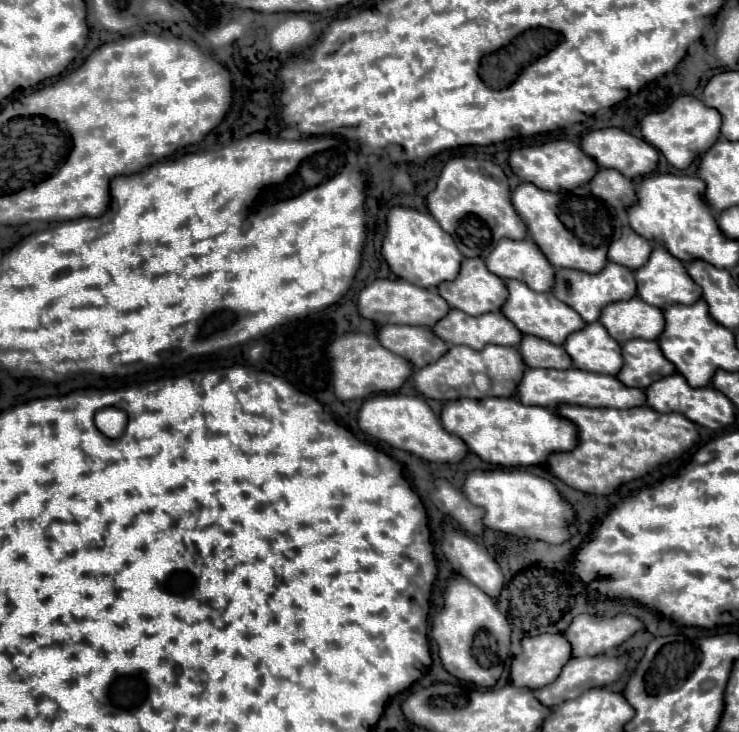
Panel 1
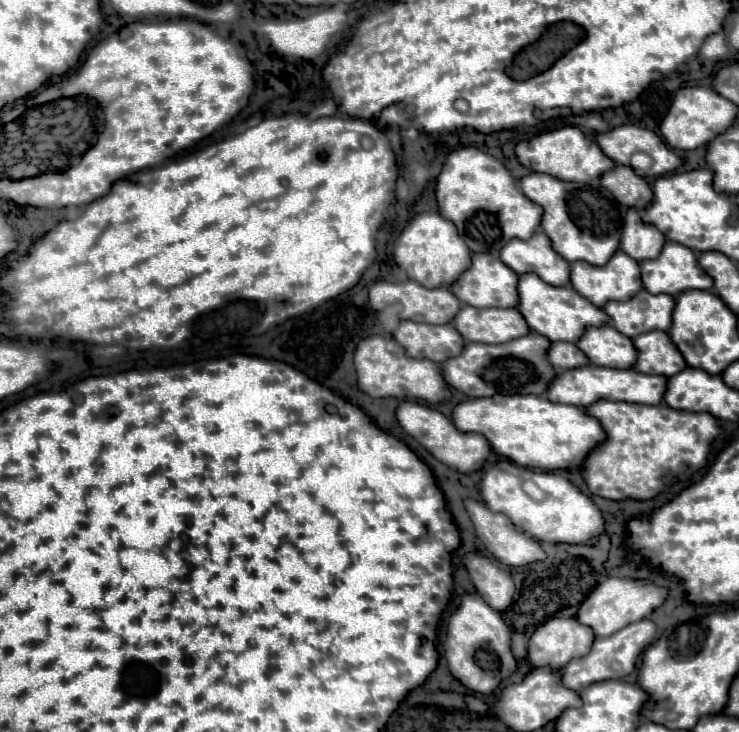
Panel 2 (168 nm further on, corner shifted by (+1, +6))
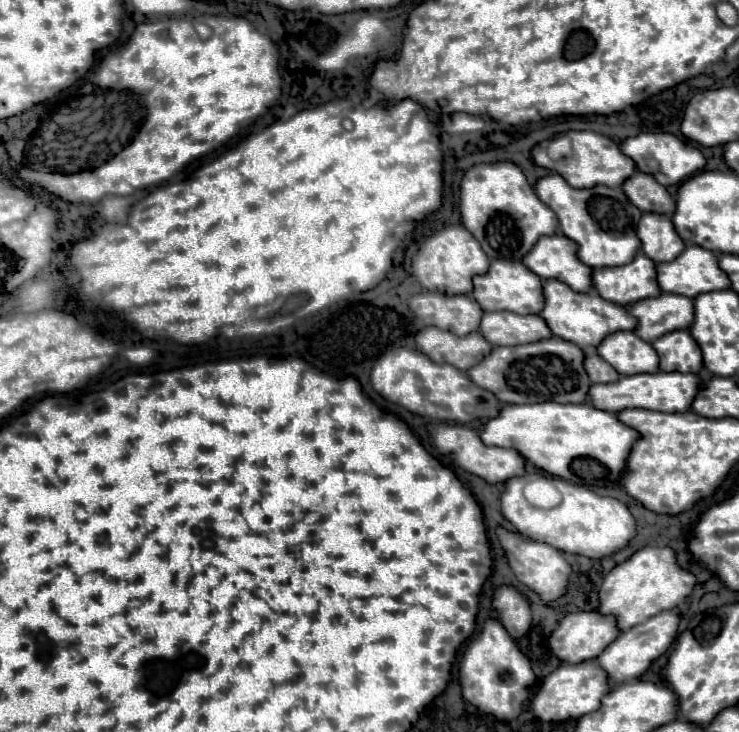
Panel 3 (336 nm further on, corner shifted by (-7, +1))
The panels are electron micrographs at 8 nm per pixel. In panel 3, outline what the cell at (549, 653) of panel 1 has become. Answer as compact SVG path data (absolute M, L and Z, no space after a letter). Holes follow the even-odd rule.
M577 611L577 613L567 613L559 627L551 633L549 645L551 651L563 661L563 663L583 663L583 661L591 661L597 659L599 653L603 653L603 649L613 643L619 635L619 627L613 615L601 615L599 611Z

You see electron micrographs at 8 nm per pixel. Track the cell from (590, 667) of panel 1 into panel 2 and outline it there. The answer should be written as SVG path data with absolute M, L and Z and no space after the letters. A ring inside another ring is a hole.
M641 620L641 622L633 622L629 626L625 626L623 630L619 630L617 634L609 636L609 638L597 638L591 646L591 650L581 656L575 658L573 662L569 662L563 670L561 670L561 684L569 690L581 690L589 684L595 682L603 682L603 680L619 680L625 678L627 674L633 672L637 656L643 652L645 646L651 644L651 640L655 638L655 624L651 620Z

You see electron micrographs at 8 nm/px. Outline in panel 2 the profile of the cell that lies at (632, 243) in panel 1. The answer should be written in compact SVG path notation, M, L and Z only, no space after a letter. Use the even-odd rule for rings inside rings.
M631 208L625 216L619 248L625 254L629 254L633 260L641 262L641 260L657 258L663 244L665 244L665 236L655 226L641 222L639 210Z

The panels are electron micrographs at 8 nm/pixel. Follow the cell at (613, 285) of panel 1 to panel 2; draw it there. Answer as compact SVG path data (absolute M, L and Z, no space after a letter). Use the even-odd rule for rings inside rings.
M617 250L605 266L589 266L587 262L573 262L571 264L571 286L593 306L603 308L605 302L609 300L625 300L637 294L637 290L641 290L639 264L621 250Z

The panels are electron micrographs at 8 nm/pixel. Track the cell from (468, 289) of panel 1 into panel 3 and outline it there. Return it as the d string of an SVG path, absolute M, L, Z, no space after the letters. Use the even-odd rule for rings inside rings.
M493 259L489 271L485 275L477 275L473 279L473 285L475 285L473 299L481 305L483 311L511 311L517 315L531 315L541 313L545 303L541 277L527 269L521 261Z

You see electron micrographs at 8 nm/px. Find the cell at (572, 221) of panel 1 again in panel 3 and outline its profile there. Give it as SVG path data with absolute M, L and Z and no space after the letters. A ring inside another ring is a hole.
M551 173L537 181L537 197L557 213L563 235L573 239L579 245L579 259L597 269L597 267L615 267L625 265L633 259L641 247L637 237L637 223L641 211L627 199L621 187L611 189L597 185L591 189L571 187L559 173Z

